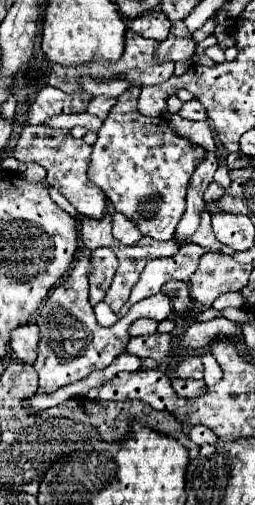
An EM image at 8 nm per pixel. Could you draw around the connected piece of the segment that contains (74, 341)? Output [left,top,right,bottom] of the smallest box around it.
[33,248,171,394]

